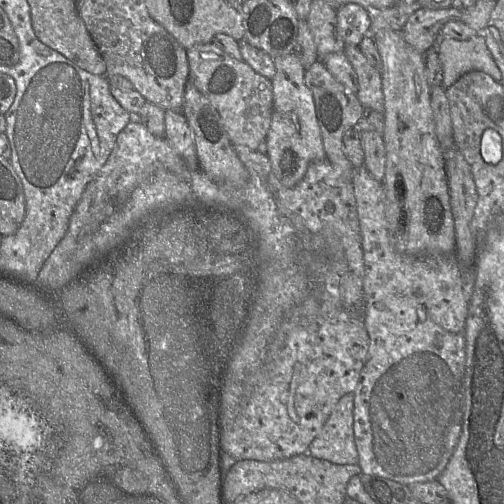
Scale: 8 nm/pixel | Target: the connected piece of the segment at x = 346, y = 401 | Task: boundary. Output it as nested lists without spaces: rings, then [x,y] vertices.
[[[353,393],[346,394],[333,408],[321,432],[311,443],[308,454],[334,465],[358,465],[353,412]]]

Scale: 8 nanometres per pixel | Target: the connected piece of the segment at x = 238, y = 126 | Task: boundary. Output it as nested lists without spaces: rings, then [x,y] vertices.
[[[204,43],[204,44],[196,44],[191,48],[187,49],[187,59],[190,68],[190,80],[196,86],[196,88],[211,102],[211,104],[217,109],[219,112],[225,130],[229,136],[229,139],[233,145],[242,145],[246,146],[251,150],[258,150],[259,145],[262,141],[266,140],[270,124],[271,124],[271,117],[273,111],[273,87],[271,80],[267,79],[266,77],[258,74],[255,72],[244,60],[239,61],[228,55],[227,53],[223,52],[213,43]]]

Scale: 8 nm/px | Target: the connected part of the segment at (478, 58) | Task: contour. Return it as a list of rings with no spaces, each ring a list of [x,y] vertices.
[[[477,34],[466,41],[438,37],[435,48],[442,65],[442,85],[445,89],[471,71],[485,72],[502,84],[501,71],[486,45],[483,34]]]

